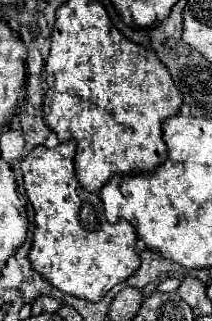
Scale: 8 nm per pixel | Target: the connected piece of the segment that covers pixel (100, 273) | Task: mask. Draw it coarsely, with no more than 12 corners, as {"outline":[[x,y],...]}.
{"outline":[[75,139],[21,159],[27,259],[97,303],[141,259],[75,179]]}

